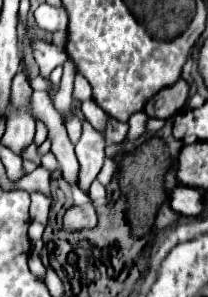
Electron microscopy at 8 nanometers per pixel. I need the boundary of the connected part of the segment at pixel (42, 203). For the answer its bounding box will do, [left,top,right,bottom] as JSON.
[30,193,50,225]

